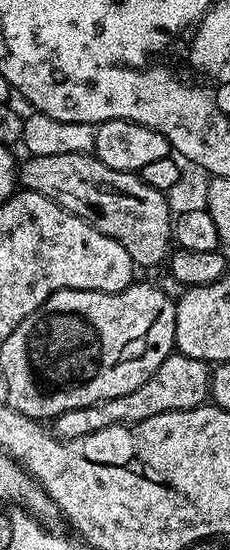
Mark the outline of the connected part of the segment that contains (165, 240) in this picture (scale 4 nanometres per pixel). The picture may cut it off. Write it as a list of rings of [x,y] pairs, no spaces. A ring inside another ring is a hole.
[[[88,153],[28,155],[25,160],[17,168],[20,189],[57,202],[74,216],[80,216],[101,230],[101,234],[121,242],[131,261],[140,269],[155,268],[168,259],[173,248],[173,211],[167,205],[168,197],[153,190],[153,186],[145,186],[138,174],[113,170]]]

